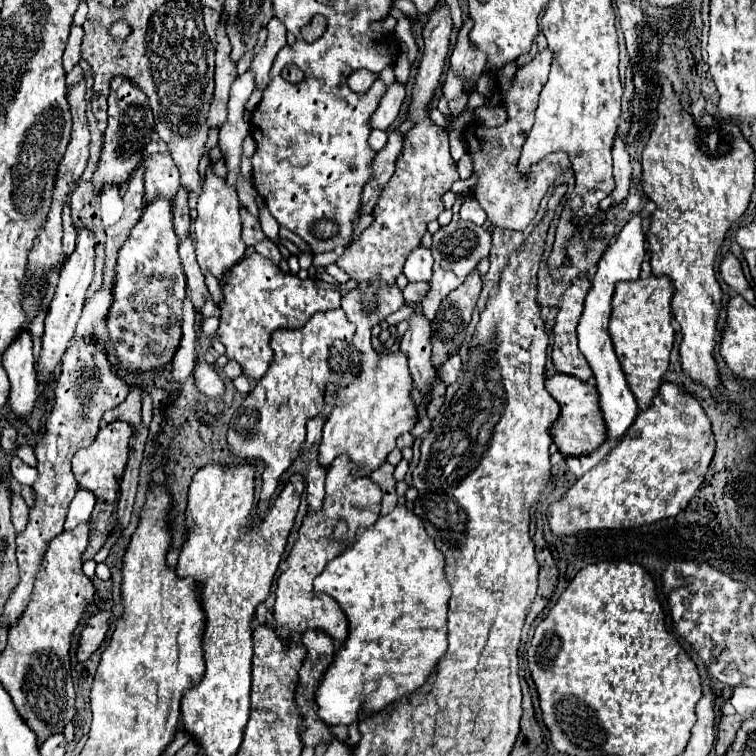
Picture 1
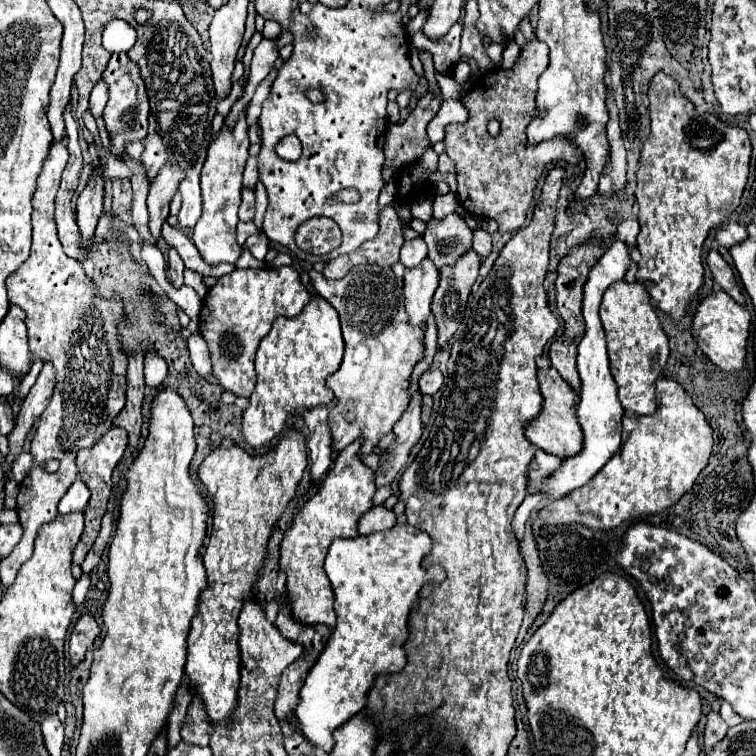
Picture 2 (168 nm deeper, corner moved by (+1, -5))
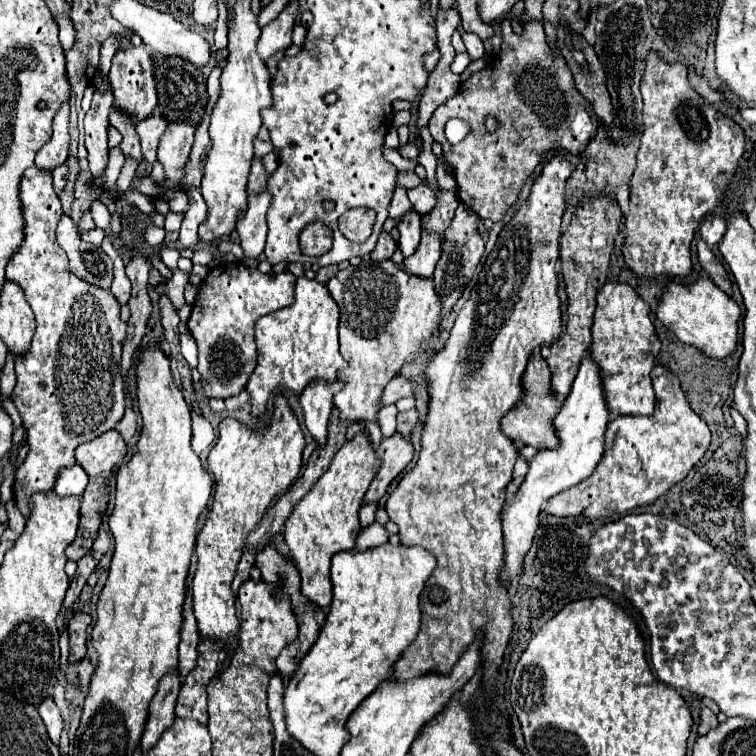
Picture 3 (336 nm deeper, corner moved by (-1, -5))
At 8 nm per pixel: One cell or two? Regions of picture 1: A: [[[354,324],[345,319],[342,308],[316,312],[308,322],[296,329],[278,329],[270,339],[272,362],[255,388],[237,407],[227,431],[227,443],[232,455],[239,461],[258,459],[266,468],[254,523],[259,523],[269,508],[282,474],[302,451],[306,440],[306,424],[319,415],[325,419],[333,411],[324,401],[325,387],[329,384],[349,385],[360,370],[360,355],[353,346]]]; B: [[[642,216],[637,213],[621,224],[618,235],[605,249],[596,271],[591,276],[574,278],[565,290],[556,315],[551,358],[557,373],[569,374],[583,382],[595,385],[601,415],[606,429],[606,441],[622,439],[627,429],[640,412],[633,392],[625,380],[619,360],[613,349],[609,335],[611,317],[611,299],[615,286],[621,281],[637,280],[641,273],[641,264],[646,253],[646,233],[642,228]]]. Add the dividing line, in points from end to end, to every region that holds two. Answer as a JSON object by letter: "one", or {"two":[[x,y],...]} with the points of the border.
{"A":"one","B":{"two":[[591,276],[576,336],[578,350],[590,369],[594,384]]}}

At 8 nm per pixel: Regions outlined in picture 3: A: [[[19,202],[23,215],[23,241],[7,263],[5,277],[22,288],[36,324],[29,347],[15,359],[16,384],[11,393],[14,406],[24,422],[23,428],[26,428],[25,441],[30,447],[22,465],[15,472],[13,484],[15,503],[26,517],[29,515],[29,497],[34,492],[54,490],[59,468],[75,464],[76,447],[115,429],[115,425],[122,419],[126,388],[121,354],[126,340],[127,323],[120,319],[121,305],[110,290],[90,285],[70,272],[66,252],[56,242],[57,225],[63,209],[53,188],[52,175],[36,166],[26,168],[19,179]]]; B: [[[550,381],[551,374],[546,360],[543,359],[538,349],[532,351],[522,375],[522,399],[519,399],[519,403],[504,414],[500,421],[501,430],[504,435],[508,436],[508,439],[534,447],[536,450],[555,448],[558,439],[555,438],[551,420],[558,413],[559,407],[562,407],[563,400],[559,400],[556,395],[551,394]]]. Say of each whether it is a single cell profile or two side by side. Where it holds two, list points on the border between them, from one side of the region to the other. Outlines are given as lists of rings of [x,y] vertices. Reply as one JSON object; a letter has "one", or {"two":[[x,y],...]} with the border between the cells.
{"A":"one","B":"one"}

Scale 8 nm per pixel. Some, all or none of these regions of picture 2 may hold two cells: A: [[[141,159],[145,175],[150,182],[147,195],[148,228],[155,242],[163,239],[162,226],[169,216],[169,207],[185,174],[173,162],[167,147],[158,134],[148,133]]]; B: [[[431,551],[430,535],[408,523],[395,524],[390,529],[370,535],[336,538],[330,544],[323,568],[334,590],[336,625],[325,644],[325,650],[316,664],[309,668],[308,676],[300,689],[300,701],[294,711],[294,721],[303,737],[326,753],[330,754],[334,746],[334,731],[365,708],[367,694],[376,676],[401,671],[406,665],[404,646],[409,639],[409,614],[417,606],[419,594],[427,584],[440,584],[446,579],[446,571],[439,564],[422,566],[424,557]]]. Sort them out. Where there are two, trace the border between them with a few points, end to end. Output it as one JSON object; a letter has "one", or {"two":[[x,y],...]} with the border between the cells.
{"A":{"two":[[172,162],[170,161],[165,165],[151,182]]},"B":"one"}

